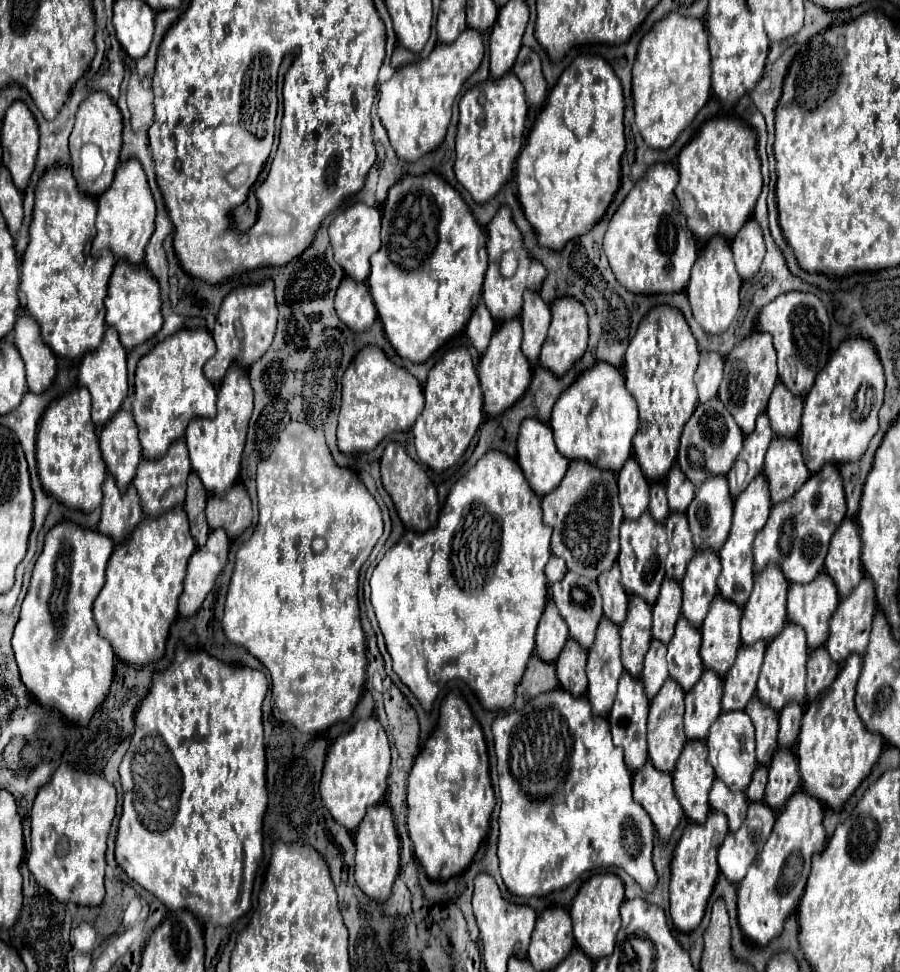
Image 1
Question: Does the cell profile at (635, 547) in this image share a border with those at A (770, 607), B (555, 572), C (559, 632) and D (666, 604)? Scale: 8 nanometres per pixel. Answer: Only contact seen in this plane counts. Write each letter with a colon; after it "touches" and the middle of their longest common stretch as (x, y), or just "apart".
A: apart
B: apart
C: apart
D: touches (658, 592)

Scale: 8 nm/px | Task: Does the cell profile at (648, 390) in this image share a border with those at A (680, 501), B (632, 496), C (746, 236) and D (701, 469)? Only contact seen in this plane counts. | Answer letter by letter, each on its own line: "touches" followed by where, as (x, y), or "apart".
A: touches (668, 472)
B: touches (640, 468)
C: apart
D: touches (681, 433)

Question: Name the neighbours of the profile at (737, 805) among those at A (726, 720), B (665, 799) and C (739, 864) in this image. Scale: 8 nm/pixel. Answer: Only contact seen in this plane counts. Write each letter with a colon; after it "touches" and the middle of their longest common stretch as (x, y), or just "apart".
A: touches (727, 787)
B: apart
C: touches (743, 820)

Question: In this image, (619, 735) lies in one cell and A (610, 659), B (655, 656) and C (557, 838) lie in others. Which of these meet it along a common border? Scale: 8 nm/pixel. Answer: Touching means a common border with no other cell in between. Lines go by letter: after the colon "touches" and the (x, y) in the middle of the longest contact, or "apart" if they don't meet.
A: touches (615, 695)
B: touches (644, 690)
C: touches (618, 746)

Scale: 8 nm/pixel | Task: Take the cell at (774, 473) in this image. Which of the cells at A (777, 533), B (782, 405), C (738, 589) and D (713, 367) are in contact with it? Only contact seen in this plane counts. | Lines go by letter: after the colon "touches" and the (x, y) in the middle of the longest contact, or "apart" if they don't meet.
A: touches (794, 494)
B: touches (785, 437)
C: touches (767, 488)
D: apart

